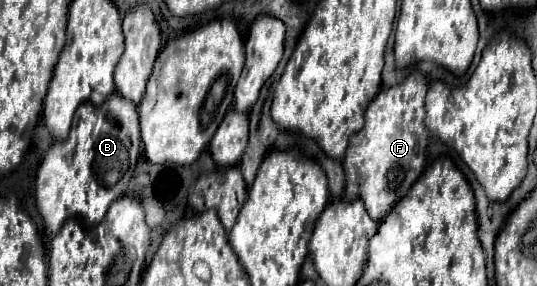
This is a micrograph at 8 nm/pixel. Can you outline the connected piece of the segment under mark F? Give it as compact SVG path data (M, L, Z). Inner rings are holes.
M414 71L402 83L382 89L364 113L364 127L350 139L344 157L346 171L346 199L362 197L368 215L374 221L386 217L386 211L406 195L414 179L424 169L428 129L424 125L424 95L428 79Z

